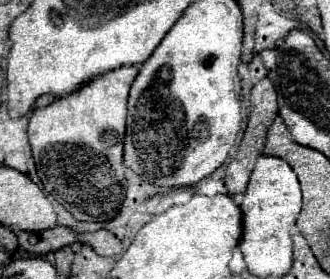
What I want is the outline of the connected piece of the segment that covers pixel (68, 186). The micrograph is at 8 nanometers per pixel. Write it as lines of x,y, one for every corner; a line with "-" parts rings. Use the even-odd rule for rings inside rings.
122,64
90,82
82,82
70,90
70,94
58,96
54,102
42,108
34,108
28,126
28,138
36,160
38,180
44,190
66,208
76,220
88,222
110,222
120,216
122,202
126,198
126,178
124,178
124,120
126,120
126,98
134,76
138,74
136,64

